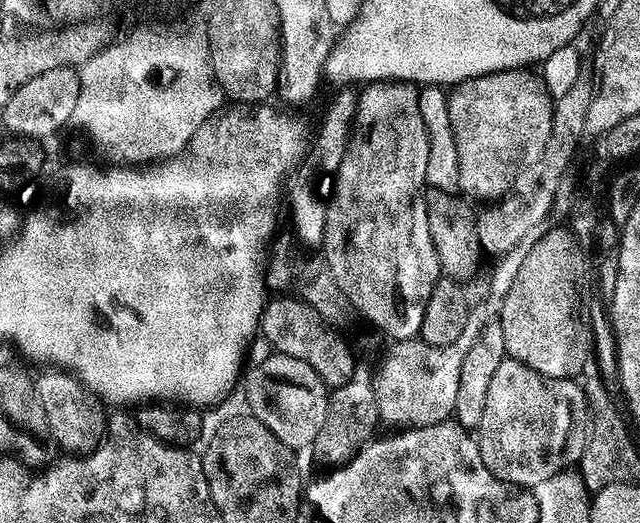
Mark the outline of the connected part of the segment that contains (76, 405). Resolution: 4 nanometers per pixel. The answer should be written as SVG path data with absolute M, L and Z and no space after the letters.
M51 371L37 379L37 397L43 403L43 415L47 415L48 436L69 455L94 453L97 445L105 438L107 424L106 406L94 397L76 377L64 371Z

